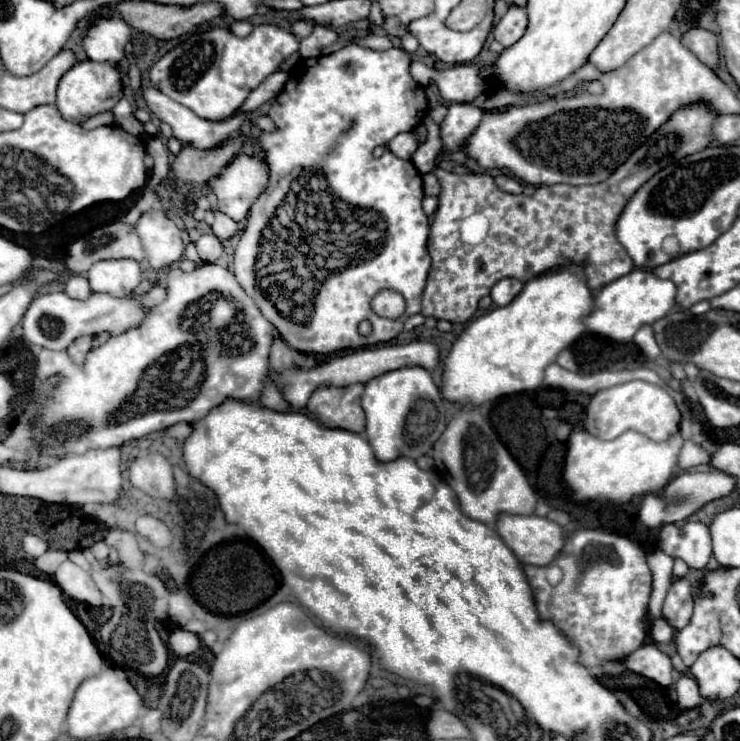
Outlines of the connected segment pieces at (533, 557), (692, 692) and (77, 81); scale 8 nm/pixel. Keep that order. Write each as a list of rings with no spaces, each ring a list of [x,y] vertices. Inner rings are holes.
[[[501,515],[495,527],[501,539],[507,543],[507,547],[515,553],[515,557],[523,565],[537,565],[537,567],[549,565],[561,553],[565,543],[563,527],[539,515]]]
[[[681,675],[675,681],[675,691],[677,691],[677,699],[679,699],[681,709],[693,709],[693,707],[699,707],[703,703],[703,697],[699,695],[699,687],[697,687],[693,677]]]
[[[79,61],[61,77],[59,89],[57,89],[57,109],[59,113],[73,123],[83,123],[85,119],[111,111],[117,101],[123,99],[123,89],[121,89],[121,73],[117,67],[109,63],[95,63],[95,61]]]

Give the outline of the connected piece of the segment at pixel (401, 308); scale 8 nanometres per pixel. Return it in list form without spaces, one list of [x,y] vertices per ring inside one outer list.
[[[385,289],[385,291],[379,291],[373,301],[371,301],[371,309],[381,315],[381,317],[387,317],[387,319],[399,319],[403,313],[405,313],[405,299],[401,293],[397,291],[391,291],[391,289]]]

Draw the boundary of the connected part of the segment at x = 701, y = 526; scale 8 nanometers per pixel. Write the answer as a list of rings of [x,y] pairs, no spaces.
[[[687,521],[683,525],[663,525],[659,529],[659,549],[683,559],[691,569],[705,569],[711,557],[711,533],[705,523]]]

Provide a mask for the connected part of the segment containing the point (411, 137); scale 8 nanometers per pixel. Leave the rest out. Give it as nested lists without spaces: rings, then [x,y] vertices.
[[[405,131],[399,133],[397,137],[393,137],[387,145],[399,159],[411,159],[411,155],[417,151],[419,147],[419,135],[415,131]]]

